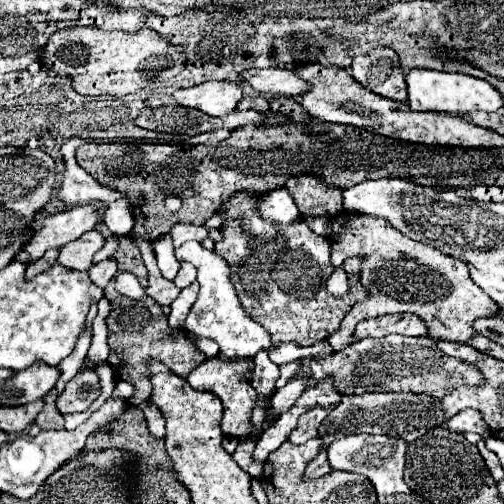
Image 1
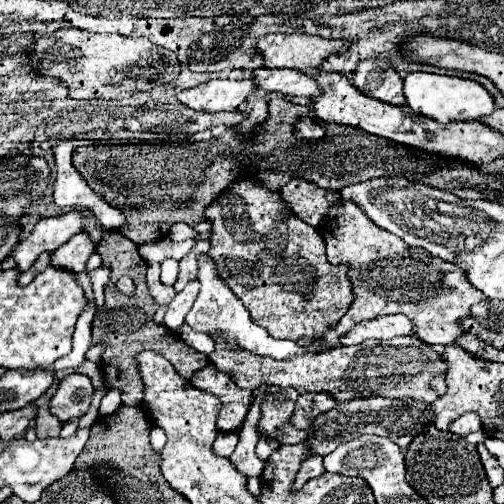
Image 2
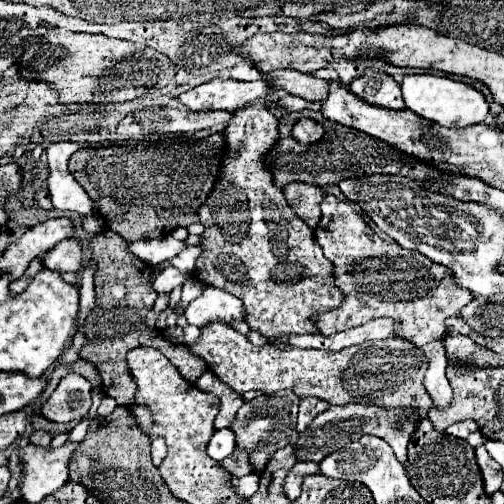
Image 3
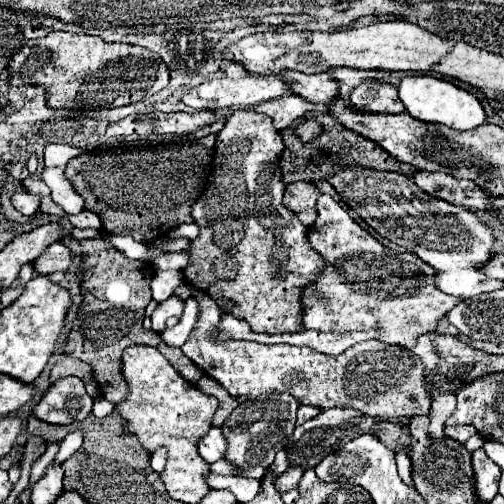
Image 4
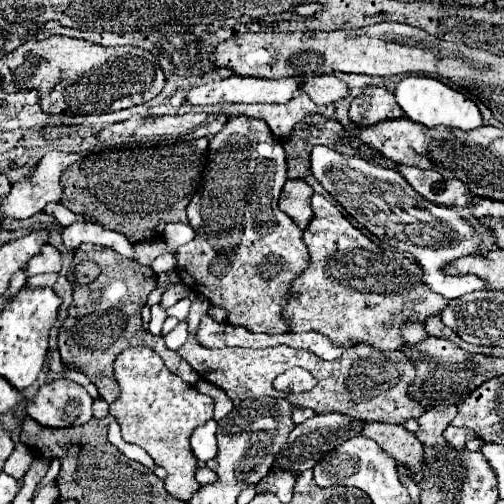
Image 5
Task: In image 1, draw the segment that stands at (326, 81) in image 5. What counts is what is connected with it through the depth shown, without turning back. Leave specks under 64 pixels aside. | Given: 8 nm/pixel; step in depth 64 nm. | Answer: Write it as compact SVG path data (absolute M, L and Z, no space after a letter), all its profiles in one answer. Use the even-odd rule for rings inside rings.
M250 68L242 72L242 78L254 90L272 96L300 96L310 90L310 84L290 68Z

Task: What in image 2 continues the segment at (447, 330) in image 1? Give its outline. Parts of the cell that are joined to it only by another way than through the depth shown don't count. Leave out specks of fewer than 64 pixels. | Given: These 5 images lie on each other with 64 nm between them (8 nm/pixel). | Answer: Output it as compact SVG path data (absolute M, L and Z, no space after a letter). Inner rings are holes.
M334 200L328 208L326 218L318 226L318 232L324 238L328 262L348 266L348 278L352 282L352 292L356 296L354 302L350 304L348 312L334 326L330 326L324 334L324 340L330 342L332 346L336 346L338 336L348 332L350 328L354 328L354 324L358 324L362 320L378 318L378 316L388 316L388 314L408 316L414 326L412 336L416 336L424 344L444 344L446 346L446 344L452 344L452 340L456 340L456 336L462 334L458 320L470 316L470 306L480 302L480 298L484 298L484 294L480 290L472 288L468 284L468 280L464 280L464 272L460 272L460 268L456 264L448 264L444 260L440 262L434 256L428 256L428 252L424 252L422 248L408 248L398 236L392 236L390 232L384 232L380 226L376 226L360 208L356 208L356 204L350 204L344 200L342 202Z

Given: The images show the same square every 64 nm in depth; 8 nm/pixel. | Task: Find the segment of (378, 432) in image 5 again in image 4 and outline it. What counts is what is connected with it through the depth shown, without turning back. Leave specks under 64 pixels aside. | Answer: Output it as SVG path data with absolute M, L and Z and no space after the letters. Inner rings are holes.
M378 422L372 432L386 448L392 452L408 452L410 448L410 430L404 424L392 424L392 422Z

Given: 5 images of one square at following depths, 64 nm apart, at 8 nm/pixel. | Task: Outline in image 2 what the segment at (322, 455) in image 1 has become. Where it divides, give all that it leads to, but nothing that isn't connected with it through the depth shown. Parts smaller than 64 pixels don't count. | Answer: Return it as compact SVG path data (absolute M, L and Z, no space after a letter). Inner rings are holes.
M310 456L300 464L300 470L294 476L294 484L292 484L292 492L298 492L304 482L308 482L310 478L316 478L324 474L324 466L322 466L322 458L320 456Z

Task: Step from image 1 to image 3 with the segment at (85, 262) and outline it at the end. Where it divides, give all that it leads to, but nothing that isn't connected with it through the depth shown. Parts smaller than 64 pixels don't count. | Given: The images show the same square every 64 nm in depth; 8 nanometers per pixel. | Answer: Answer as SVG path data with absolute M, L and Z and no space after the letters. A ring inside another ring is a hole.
M66 238L44 254L42 264L52 272L76 272L82 262L82 250L76 240Z

